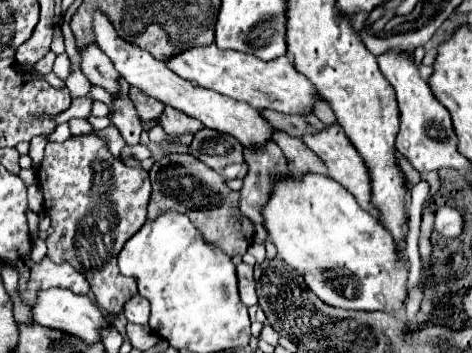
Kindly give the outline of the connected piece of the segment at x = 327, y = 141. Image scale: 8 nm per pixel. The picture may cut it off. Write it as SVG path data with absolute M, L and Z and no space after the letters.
M330 124L330 126L318 130L316 134L306 134L306 136L302 136L302 142L326 164L328 176L334 178L336 182L340 182L340 184L358 200L358 204L360 204L364 210L372 212L372 216L378 218L378 212L376 212L376 210L372 208L372 204L370 204L370 178L368 178L368 174L366 174L366 164L358 158L358 152L354 152L354 146L352 146L350 140L346 138L346 134L342 134L342 128L340 128L338 124Z

